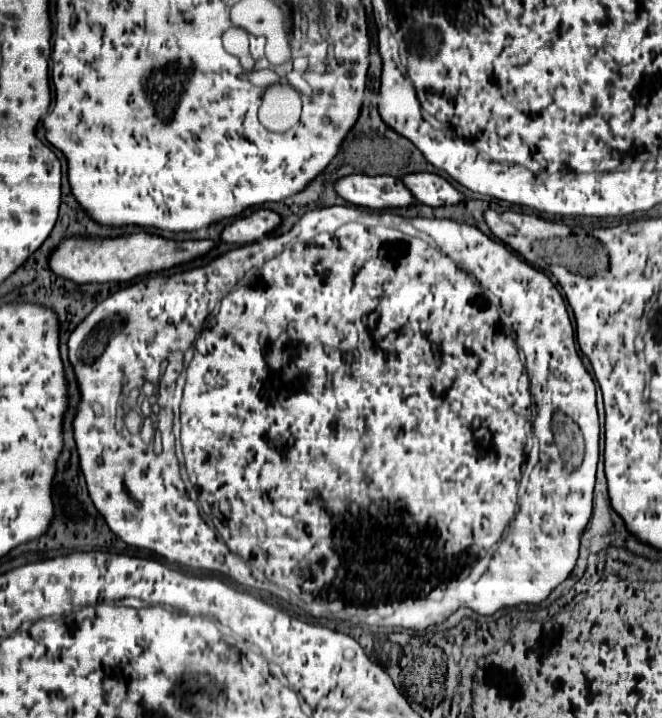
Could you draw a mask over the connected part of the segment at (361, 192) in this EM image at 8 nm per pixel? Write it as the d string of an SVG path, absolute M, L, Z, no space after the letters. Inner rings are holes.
M355 174L351 178L343 178L335 184L337 194L351 202L353 206L385 210L385 208L409 208L415 206L417 200L403 184L403 180L393 176L365 176Z

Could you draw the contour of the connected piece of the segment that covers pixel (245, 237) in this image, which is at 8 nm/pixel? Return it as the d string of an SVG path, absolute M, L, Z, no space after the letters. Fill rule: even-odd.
M255 210L249 216L237 218L233 224L229 224L221 238L223 242L235 242L235 244L251 244L263 240L267 234L277 230L281 226L281 216L273 210Z

